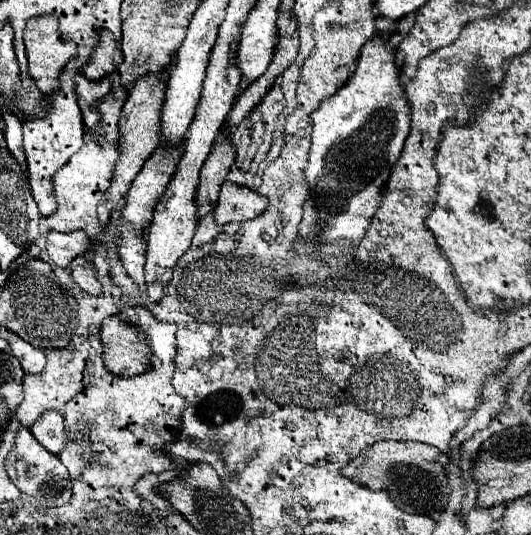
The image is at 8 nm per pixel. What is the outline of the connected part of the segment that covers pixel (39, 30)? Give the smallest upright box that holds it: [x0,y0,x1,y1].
[18,16,78,122]

